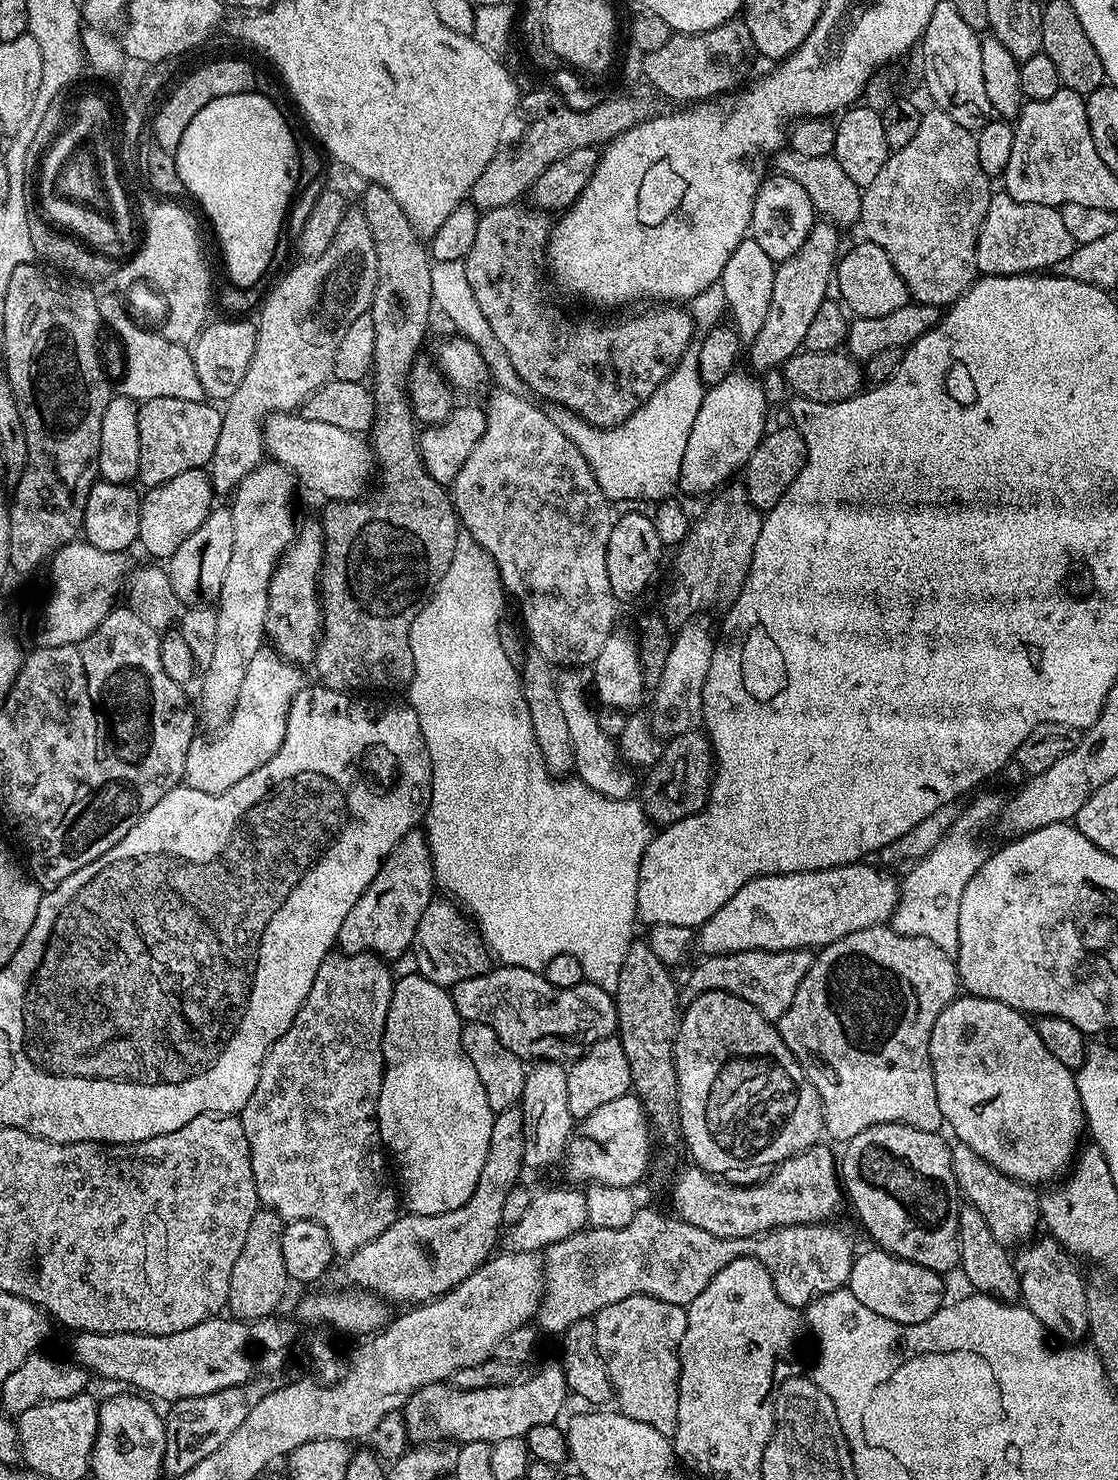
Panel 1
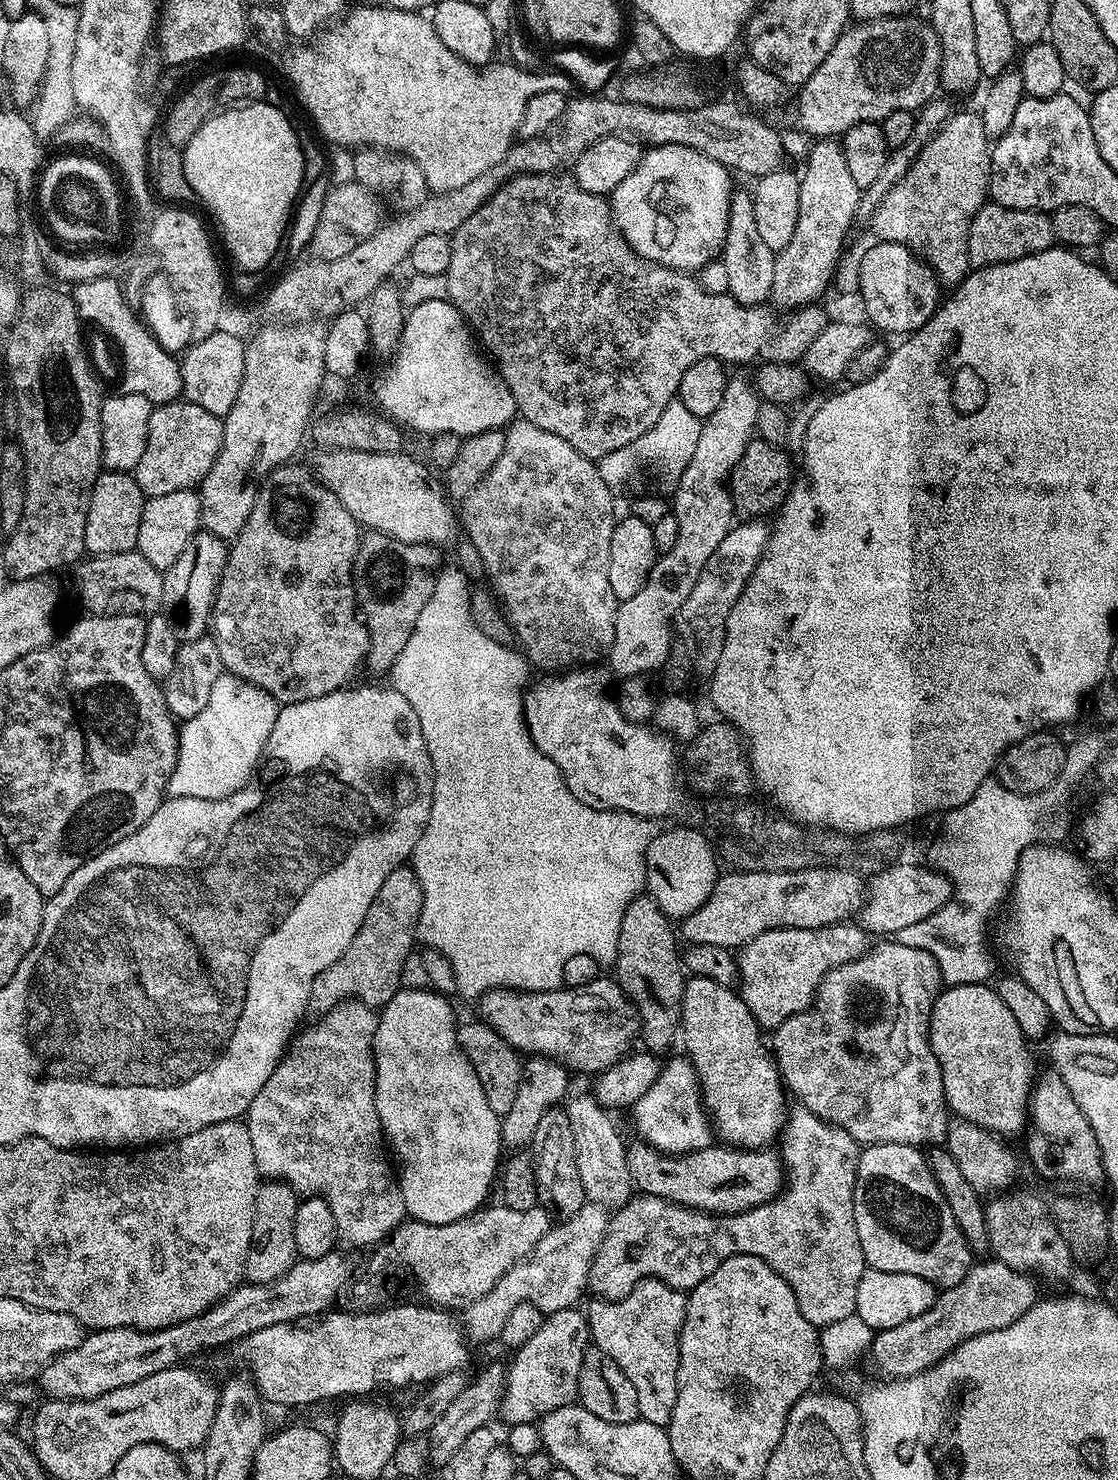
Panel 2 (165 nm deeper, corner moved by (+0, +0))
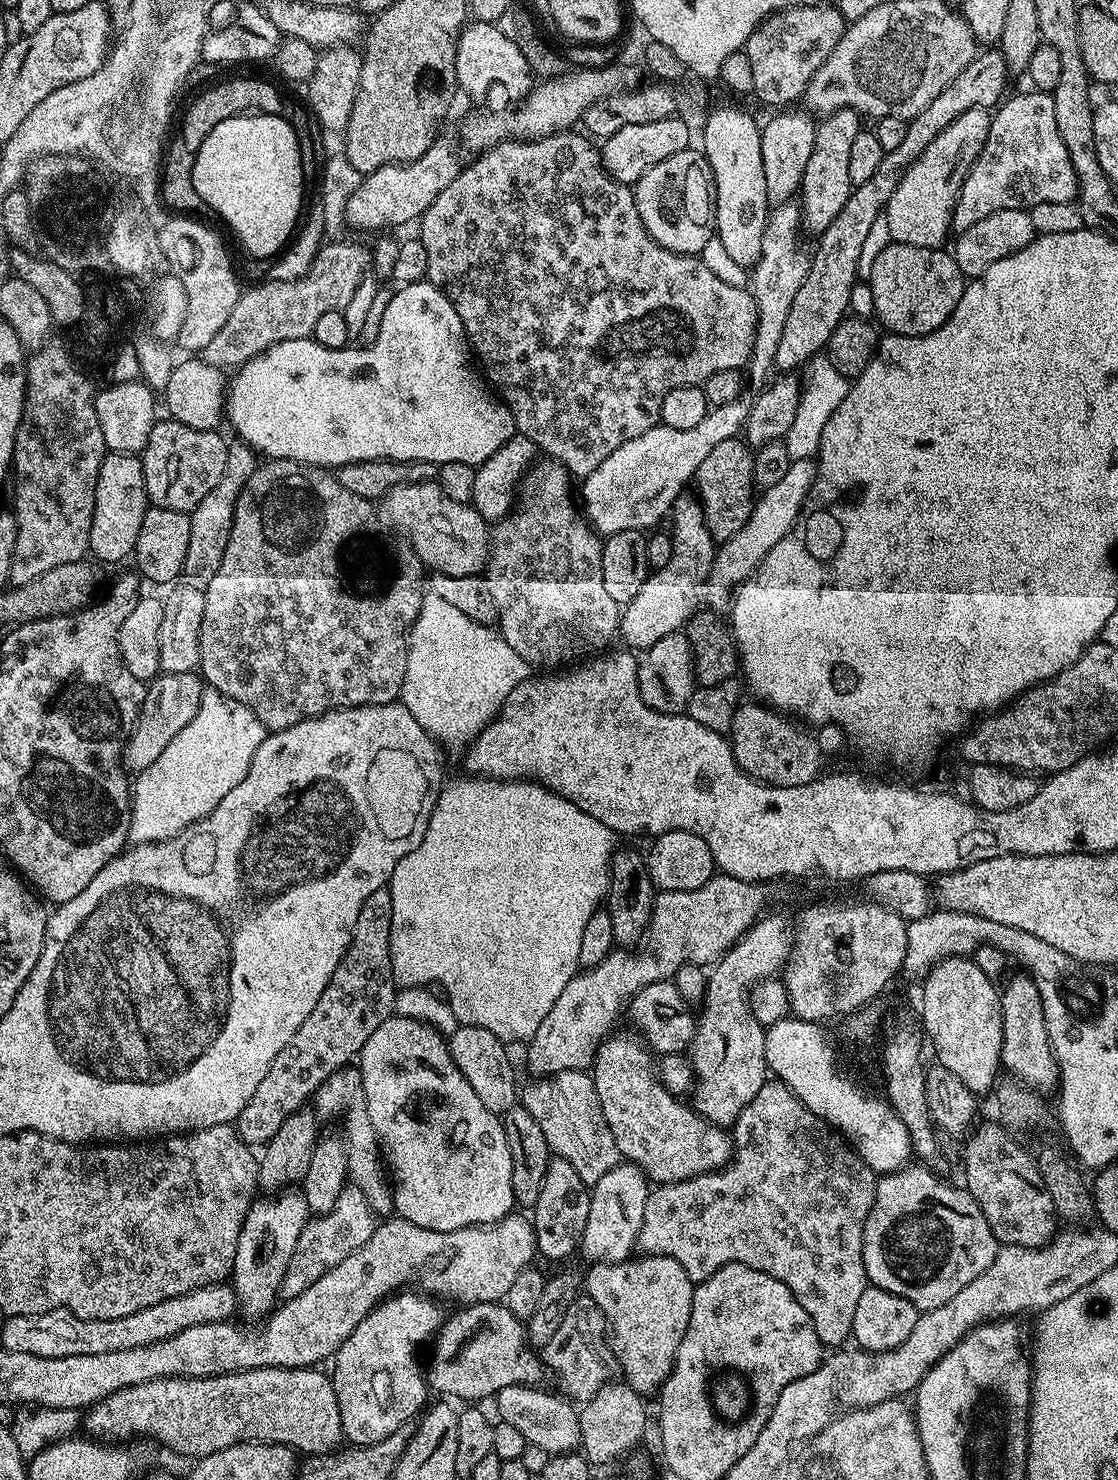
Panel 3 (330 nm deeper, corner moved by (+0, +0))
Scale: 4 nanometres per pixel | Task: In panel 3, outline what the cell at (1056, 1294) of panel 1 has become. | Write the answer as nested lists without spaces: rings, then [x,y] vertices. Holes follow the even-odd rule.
[[[982,1124],[971,1129],[964,1144],[963,1187],[978,1202],[986,1222],[990,1222],[990,1230],[994,1230],[994,1238],[1001,1245],[1041,1248],[1056,1235],[1058,1219],[1054,1199],[1044,1185],[1037,1161],[1003,1124]]]

